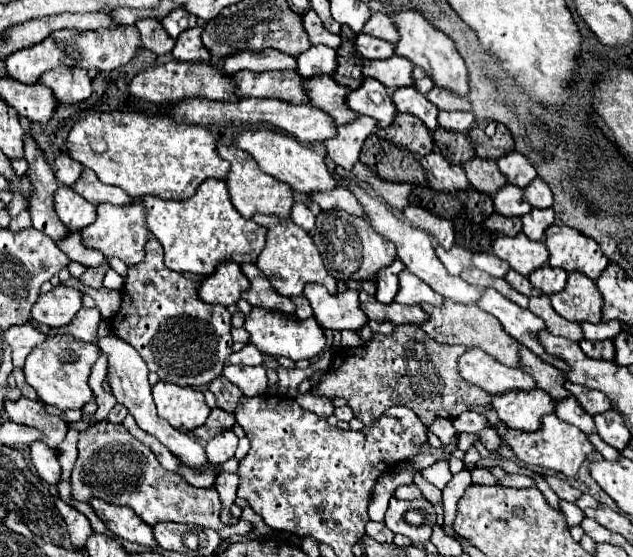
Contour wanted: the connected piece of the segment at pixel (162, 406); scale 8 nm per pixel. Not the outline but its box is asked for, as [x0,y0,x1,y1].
[152,381,210,433]

